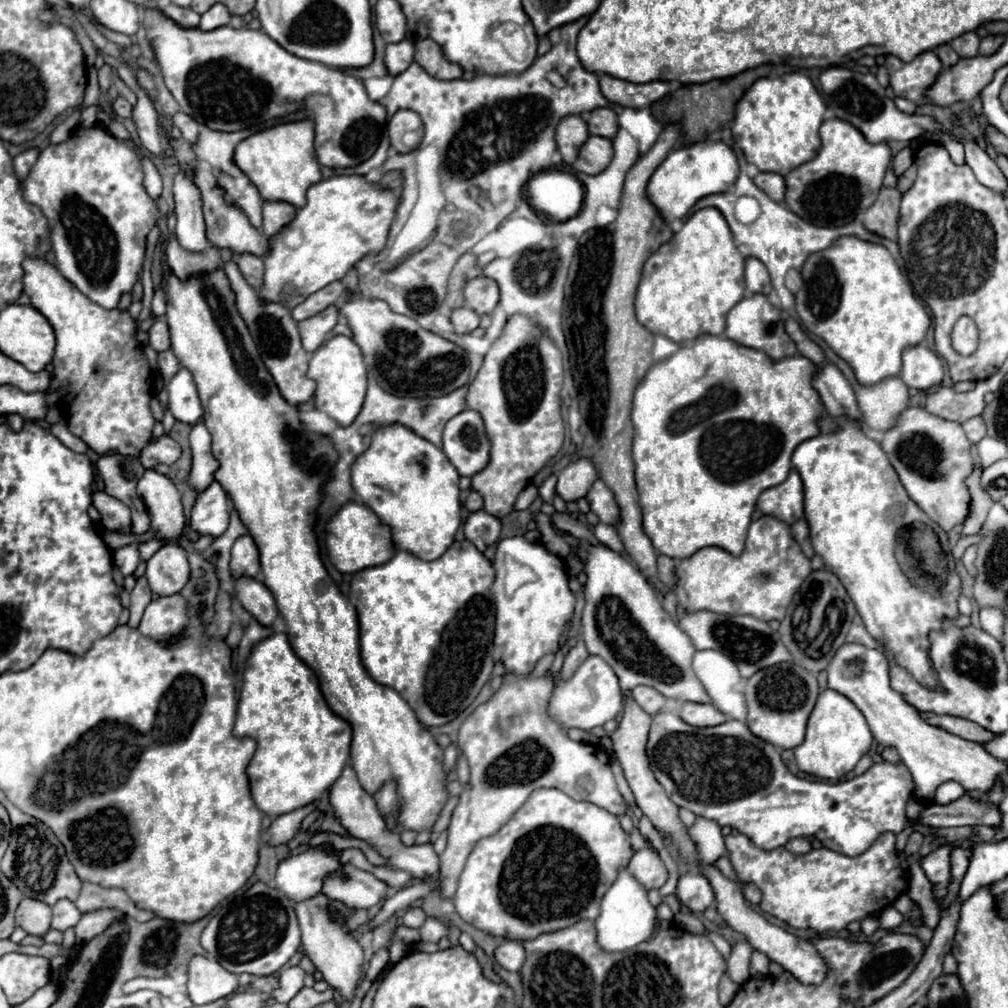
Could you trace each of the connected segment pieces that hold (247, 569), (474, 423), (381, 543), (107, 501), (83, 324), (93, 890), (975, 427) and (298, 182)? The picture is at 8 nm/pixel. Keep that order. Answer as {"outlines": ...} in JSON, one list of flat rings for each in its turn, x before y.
{"outlines":[[[249,534,239,536,231,548,231,574,255,578,259,568,259,550,253,538]],[[467,408,453,416,443,430,443,452,459,476,473,476,489,464,489,438,479,412]],[[347,502,343,504,335,516,329,520,327,528,325,528,327,536,325,536,325,550,327,556,331,560,331,564,343,572,359,572,361,568,369,568,373,564,385,564,385,560,389,560,389,556,393,556,393,544,389,544,389,532,385,532,385,528,381,528,381,524,377,524,377,516,373,516,373,512,369,512,369,508,365,508,365,504,361,502]],[[95,492,93,506,99,510,101,524,105,530,131,534,131,512,123,502,105,492]],[[27,256,23,260,23,292,31,298,33,308,37,308,53,326,57,336,55,356,53,356,53,382,49,390,61,390,63,406,67,412,69,430,79,436,97,454,117,452,123,456,139,456,145,440,149,440,155,418,151,414,150,400,153,396,154,378,149,370,149,362,137,342,137,324,129,312,105,310,93,304,87,296,81,296,69,280,65,280,53,264,45,258]],[[83,882,81,894,75,900,75,906,79,908,79,912,93,912,93,910,99,910,99,908,115,908,115,910,119,910,119,912,123,912,123,914,139,920,139,922,145,922,145,920,153,918,151,912,139,910,129,900,125,890,103,888,103,886,91,884,91,882]],[[977,416,977,418,973,418,973,420,967,420,965,424,963,424,963,430,965,430,965,434,967,434,967,438,969,438,969,442,971,444,977,444,987,432,985,432,985,422,981,420,981,416]],[[309,118,277,124,251,134,235,148,235,162,257,186,263,200,289,200,289,204,297,208,305,204,307,188,321,180,319,162,313,150,313,122]]]}

